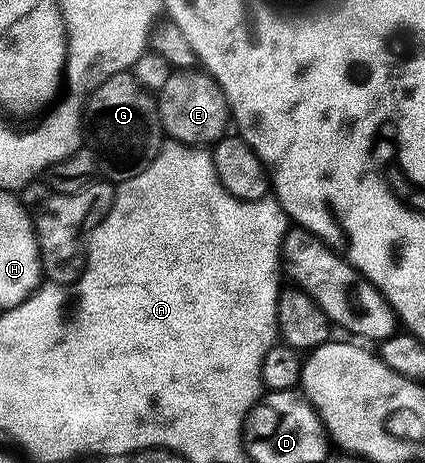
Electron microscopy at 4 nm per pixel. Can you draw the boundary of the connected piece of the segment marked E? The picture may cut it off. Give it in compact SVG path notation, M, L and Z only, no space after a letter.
M200 67L177 68L158 91L160 126L173 142L211 147L230 129L230 110L222 87Z

